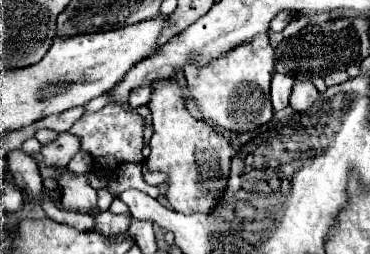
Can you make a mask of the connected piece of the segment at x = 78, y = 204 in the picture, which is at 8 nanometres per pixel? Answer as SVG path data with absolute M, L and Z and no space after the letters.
M40 153L30 155L37 161L37 167L39 167L39 173L43 179L47 179L47 177L57 179L57 183L63 187L63 191L67 191L61 197L61 203L65 207L83 209L83 207L95 207L97 205L97 193L89 185L87 175L77 175L77 173L71 173L69 169L63 169L63 167L45 165Z

